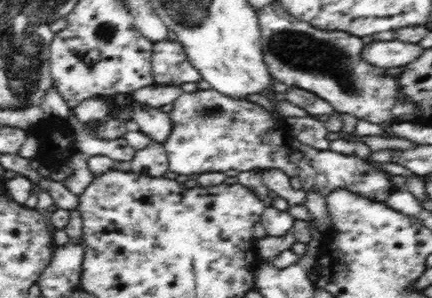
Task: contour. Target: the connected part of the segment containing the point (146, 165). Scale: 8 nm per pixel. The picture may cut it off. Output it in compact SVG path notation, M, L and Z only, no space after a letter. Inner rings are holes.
M153 141L147 149L136 151L131 171L152 178L163 177L169 169L167 151L162 143Z

